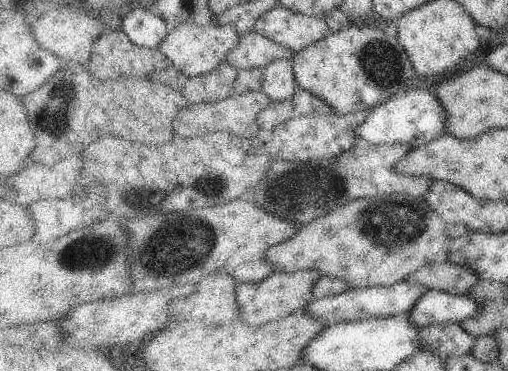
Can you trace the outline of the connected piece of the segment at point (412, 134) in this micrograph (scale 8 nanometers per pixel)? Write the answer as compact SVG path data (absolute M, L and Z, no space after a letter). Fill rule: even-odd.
M428 87L408 89L395 95L388 103L375 108L371 117L357 129L357 137L371 144L405 143L419 148L433 142L433 139L445 133L447 113L441 105L440 97L428 91Z

